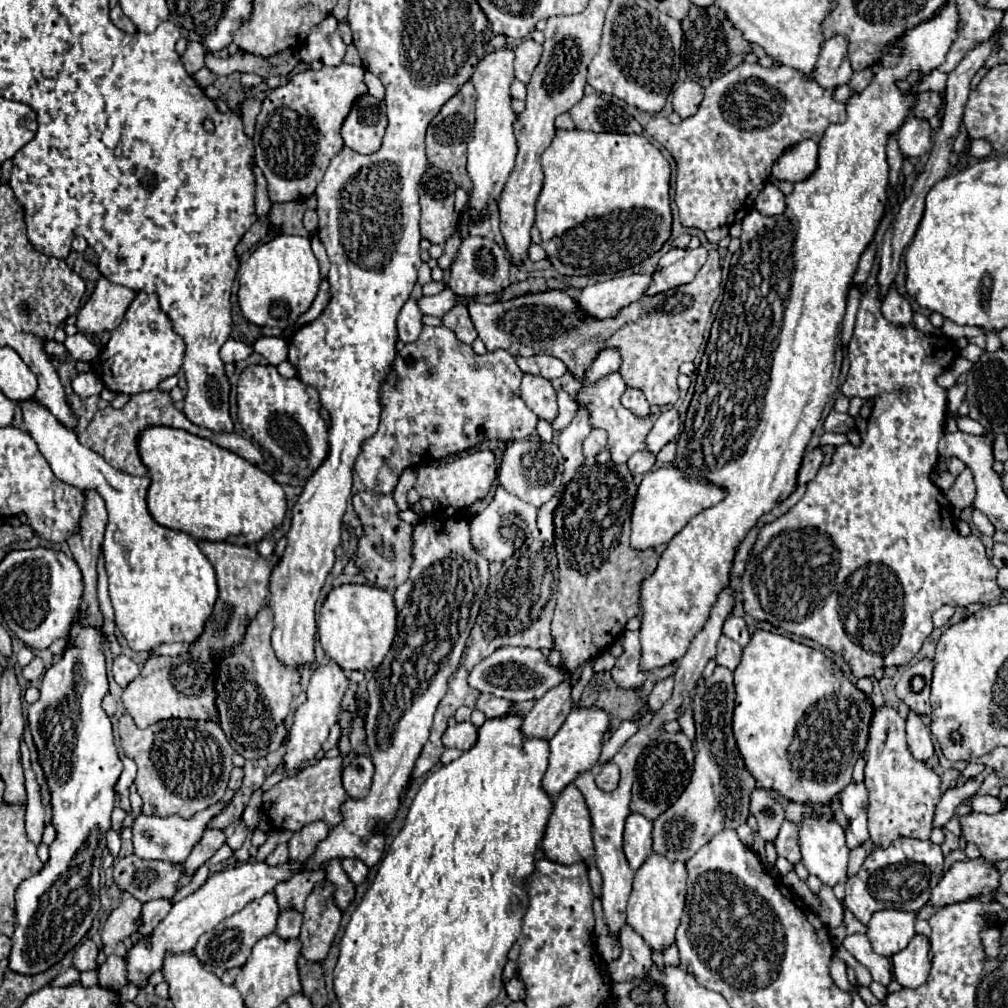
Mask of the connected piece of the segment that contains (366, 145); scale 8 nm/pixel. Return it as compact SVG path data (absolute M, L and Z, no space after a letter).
M363 95L355 101L351 113L347 115L341 135L347 147L351 147L357 153L371 155L381 147L385 129L387 129L385 103L371 95Z

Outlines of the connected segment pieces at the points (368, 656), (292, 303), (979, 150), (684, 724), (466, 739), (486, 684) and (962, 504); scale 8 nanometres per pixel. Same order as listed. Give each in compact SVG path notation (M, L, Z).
M347 583L331 589L321 605L319 615L319 641L331 661L343 671L373 671L389 653L395 637L395 603L385 589Z
M279 235L259 245L247 261L240 263L237 272L239 290L238 303L243 317L259 327L289 329L297 319L311 307L321 275L317 259L311 251L311 243L305 237Z
M973 139L973 141L971 141L971 149L969 149L969 153L971 153L973 157L977 157L977 159L985 159L987 155L991 155L991 151L993 151L993 147L991 147L987 141L983 141L983 139Z
M683 713L679 717L679 725L681 725L681 731L695 743L695 721L693 721L693 715L691 713Z
M465 721L465 723L457 723L453 727L449 727L443 735L443 745L445 747L455 747L455 749L461 749L461 751L467 751L475 745L477 741L477 727L471 723L471 721Z
M503 647L497 649L493 655L483 659L469 675L469 685L481 693L493 693L497 697L507 697L509 701L537 701L549 689L557 687L559 683L573 685L571 673L563 671L559 665L549 665L547 657L539 649L529 647Z
M965 469L957 481L953 483L953 487L947 491L947 499L959 507L959 509L967 509L973 505L973 499L975 499L975 483L973 483L973 477L971 477L971 471Z

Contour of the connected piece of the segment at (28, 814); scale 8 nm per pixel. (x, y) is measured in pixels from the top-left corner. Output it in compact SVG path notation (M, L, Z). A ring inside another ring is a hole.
M24 740L20 744L22 767L25 769L25 787L27 787L27 811L25 811L25 827L27 827L27 837L33 845L39 847L43 827L45 827L45 811L41 805L41 795L39 795L39 785L35 781L31 763L29 763L29 749Z

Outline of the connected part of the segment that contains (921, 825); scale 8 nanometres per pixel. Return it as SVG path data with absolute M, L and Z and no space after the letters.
M877 707L865 747L865 785L869 789L869 835L877 847L899 837L929 839L935 805L941 799L941 779L925 763L911 757L905 741L905 719L893 707Z

